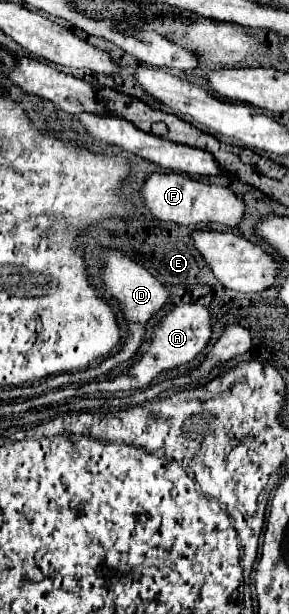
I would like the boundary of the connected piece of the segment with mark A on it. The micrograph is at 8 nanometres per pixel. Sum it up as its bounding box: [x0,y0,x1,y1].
[67,303,211,397]

